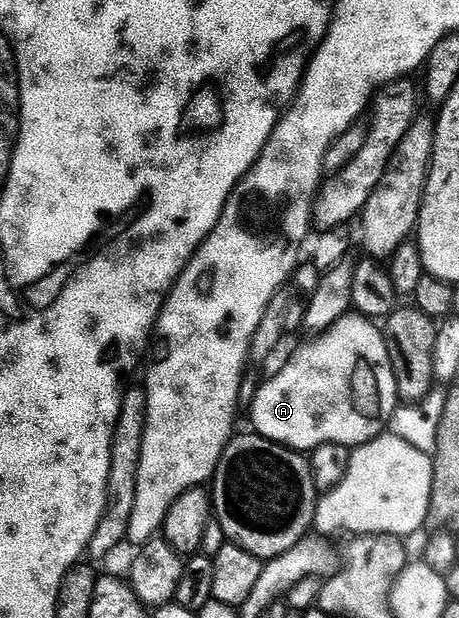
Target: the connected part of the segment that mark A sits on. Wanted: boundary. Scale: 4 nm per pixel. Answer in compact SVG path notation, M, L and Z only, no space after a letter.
M348 312L337 323L326 330L310 337L310 342L305 342L289 358L289 363L278 372L274 378L269 378L257 390L257 395L253 398L253 426L252 429L258 434L262 434L267 440L278 442L280 446L290 446L298 452L311 452L316 446L323 444L343 444L350 448L356 448L375 440L380 434L386 433L389 428L389 421L392 414L399 407L397 397L397 385L395 384L395 372L389 359L389 349L385 343L385 336L380 325L374 324L368 317L364 317L357 312Z

